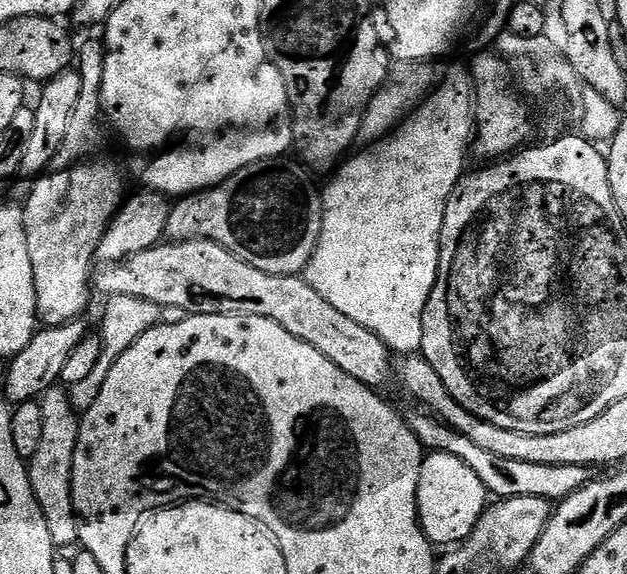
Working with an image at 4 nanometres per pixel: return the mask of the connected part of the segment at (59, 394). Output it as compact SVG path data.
M58 385L41 396L43 442L39 445L39 453L35 453L35 457L27 463L31 489L39 501L39 509L43 509L43 517L47 517L47 529L57 549L79 540L79 525L73 504L73 462L81 421L78 412L73 412L73 403L64 390L68 391Z

